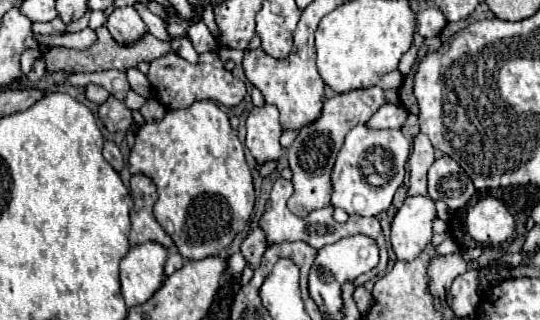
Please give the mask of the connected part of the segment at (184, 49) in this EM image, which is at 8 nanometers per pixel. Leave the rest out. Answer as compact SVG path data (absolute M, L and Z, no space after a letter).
M185 37L185 39L173 39L173 43L169 43L171 45L171 49L173 49L173 53L177 53L177 55L181 55L183 59L187 59L189 63L197 63L197 51L193 49L193 45L191 45L191 41Z

